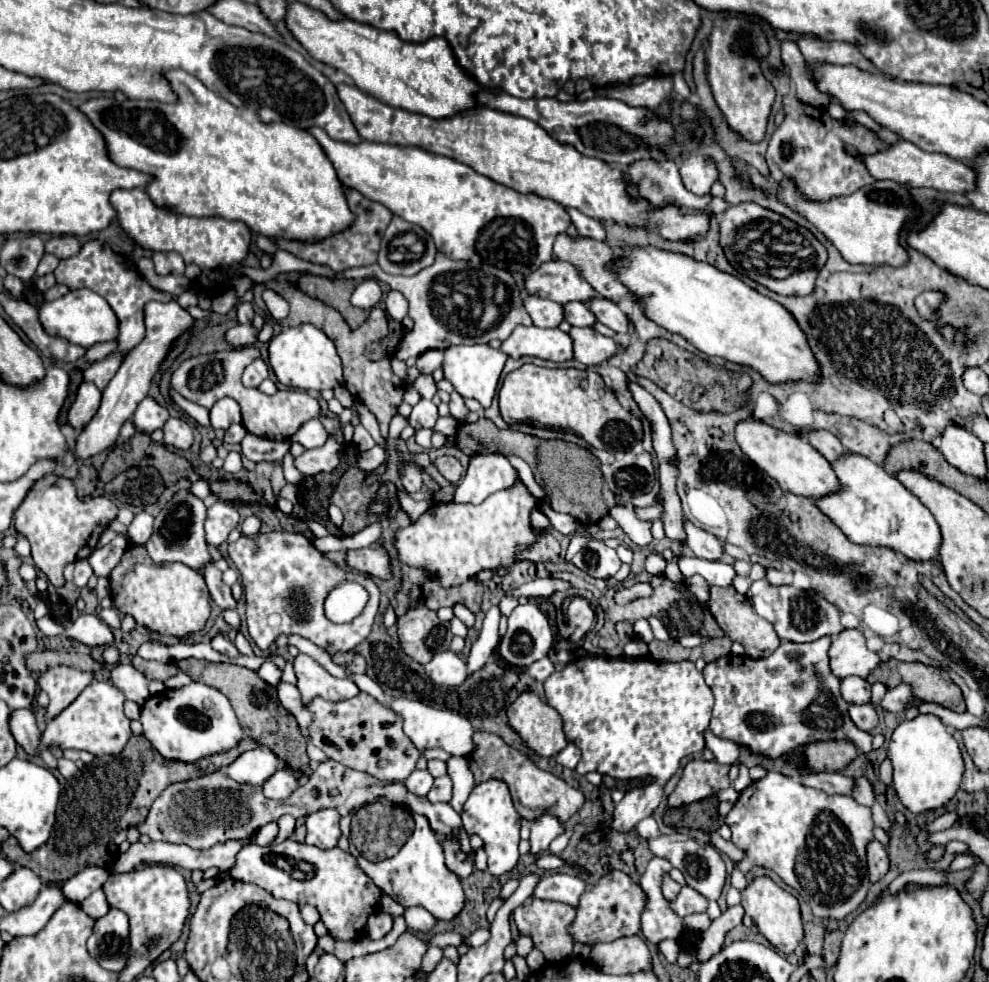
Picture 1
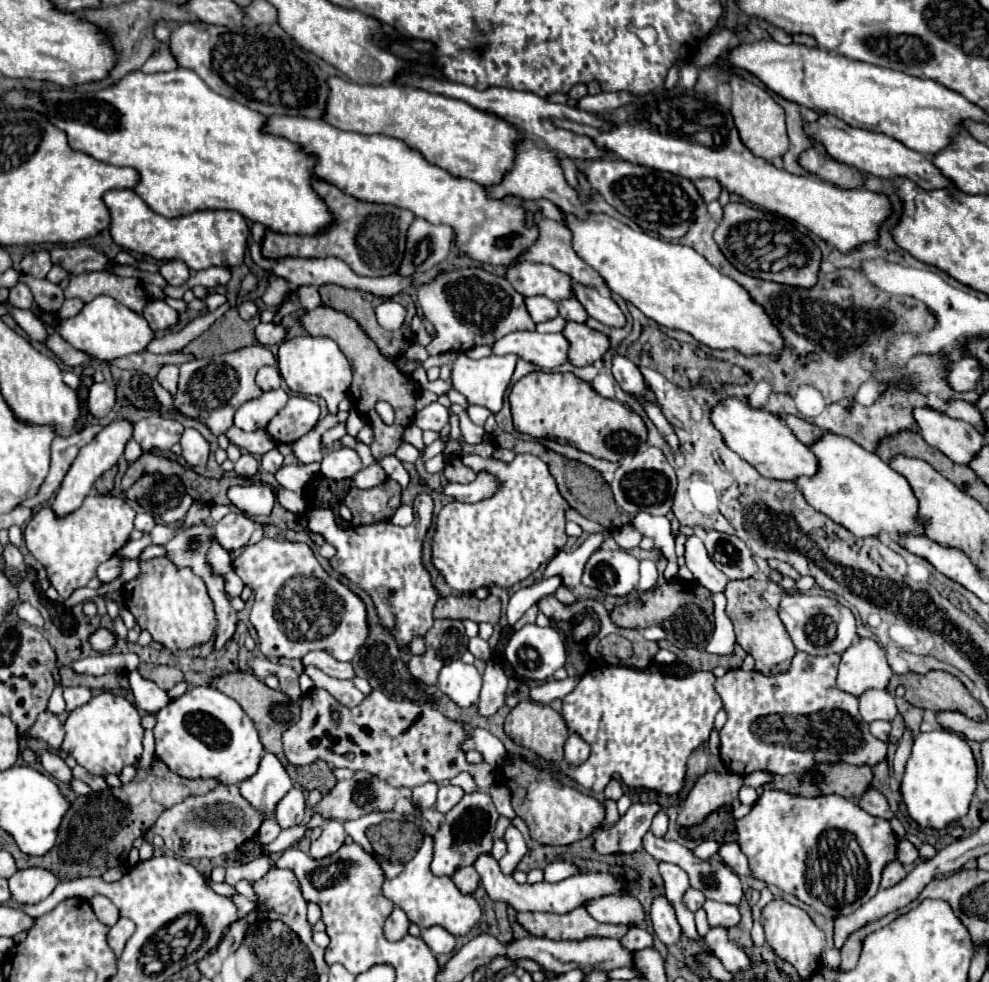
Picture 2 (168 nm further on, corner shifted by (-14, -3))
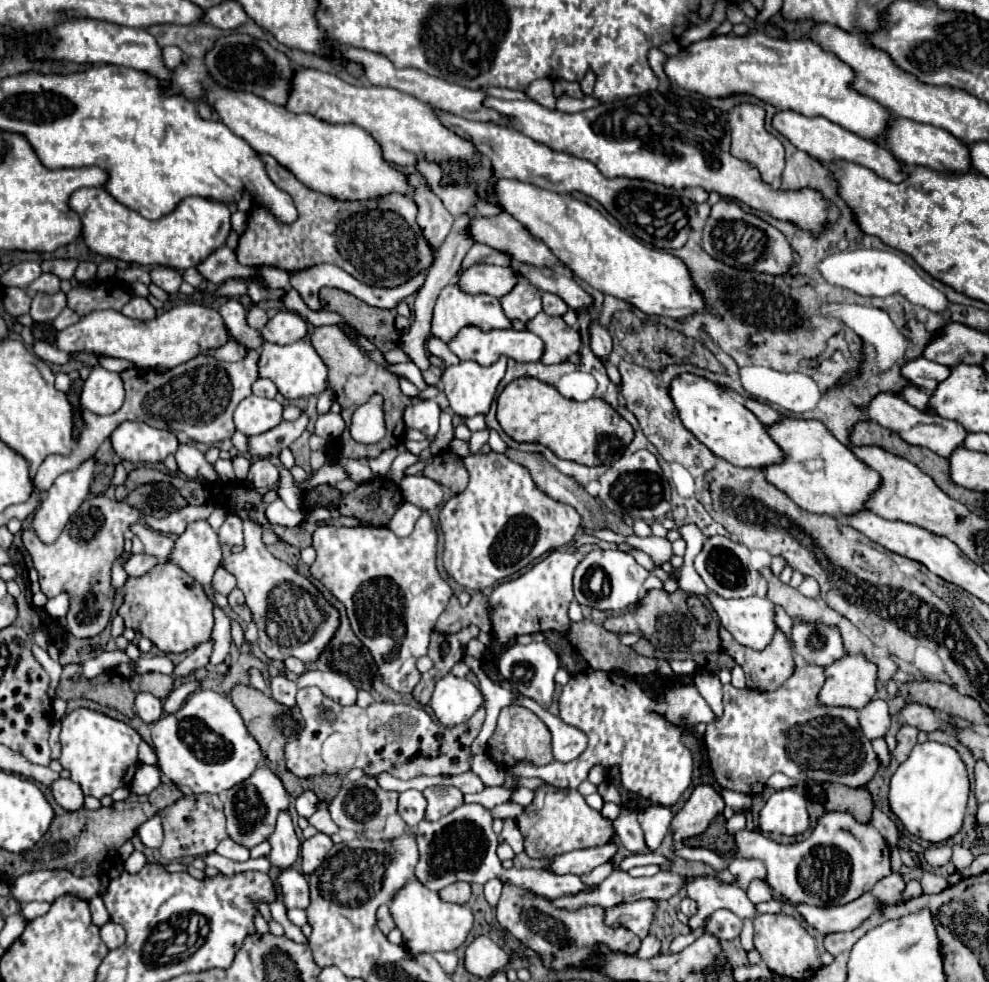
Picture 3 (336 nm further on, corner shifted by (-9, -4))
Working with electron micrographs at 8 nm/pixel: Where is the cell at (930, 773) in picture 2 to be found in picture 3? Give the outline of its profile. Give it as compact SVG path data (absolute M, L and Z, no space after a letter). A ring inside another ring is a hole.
M941 742L915 744L909 758L891 776L889 806L903 826L927 842L943 842L961 830L969 796L969 778L959 752Z

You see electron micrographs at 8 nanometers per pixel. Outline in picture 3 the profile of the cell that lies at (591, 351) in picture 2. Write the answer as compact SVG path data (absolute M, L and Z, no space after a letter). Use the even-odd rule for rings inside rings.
M539 312L531 322L527 322L527 330L535 332L545 342L545 354L541 358L543 364L567 362L569 356L577 354L581 348L579 330L567 326L559 316Z

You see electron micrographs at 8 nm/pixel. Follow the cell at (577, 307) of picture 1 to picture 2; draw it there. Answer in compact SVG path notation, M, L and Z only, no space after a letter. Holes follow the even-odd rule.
M574 297L558 301L558 313L566 321L570 319L570 321L576 321L576 323L584 323L588 319L586 309L582 309L582 305L578 305L578 301L574 301Z

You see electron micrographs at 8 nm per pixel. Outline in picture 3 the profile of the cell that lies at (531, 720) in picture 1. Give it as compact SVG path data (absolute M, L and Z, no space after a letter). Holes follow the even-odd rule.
M505 706L499 714L499 720L497 720L497 728L493 732L493 736L489 738L487 742L487 752L491 756L491 760L501 766L501 768L507 768L511 764L515 764L517 760L529 760L537 766L543 766L543 764L549 764L553 760L553 752L551 752L551 734L549 734L549 728L527 708L523 706Z

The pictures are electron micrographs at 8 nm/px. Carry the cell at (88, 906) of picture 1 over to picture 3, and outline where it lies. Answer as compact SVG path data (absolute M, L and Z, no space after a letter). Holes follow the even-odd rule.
M97 896L97 898L91 898L87 900L89 902L89 908L91 908L91 918L93 918L93 924L97 926L103 926L105 922L109 922L109 912L103 904L103 900Z

